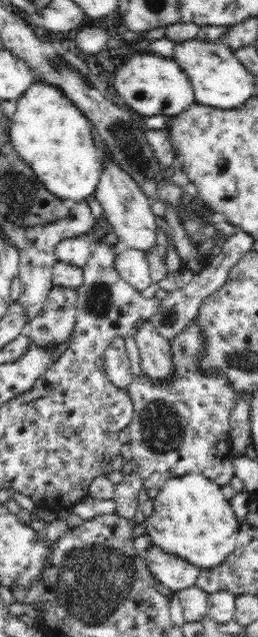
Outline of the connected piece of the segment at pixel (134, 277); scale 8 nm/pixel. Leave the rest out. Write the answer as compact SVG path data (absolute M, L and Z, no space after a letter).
M128 249L116 256L116 269L121 278L127 281L136 291L143 292L154 285L148 269L147 253L136 249Z

